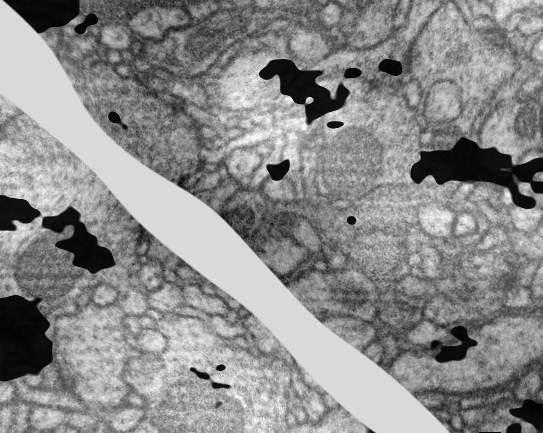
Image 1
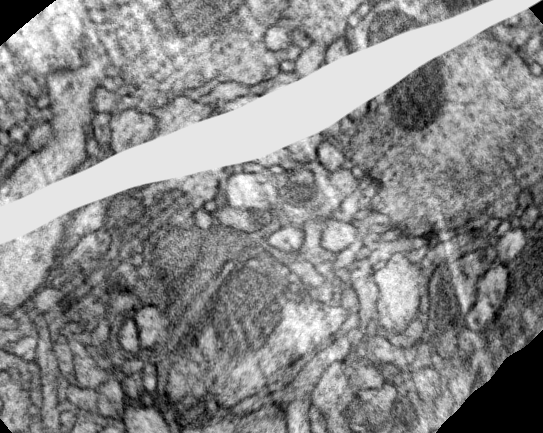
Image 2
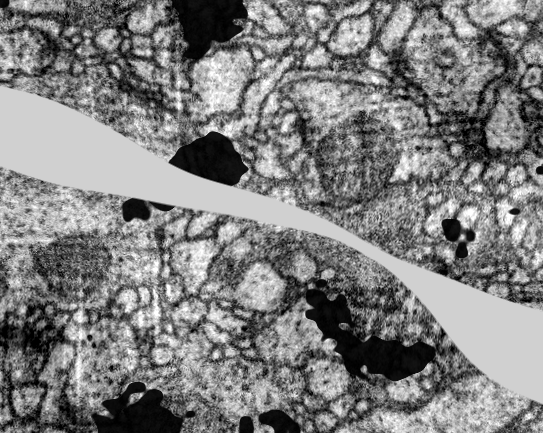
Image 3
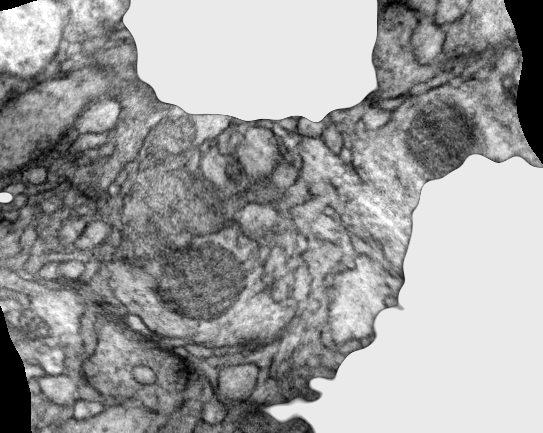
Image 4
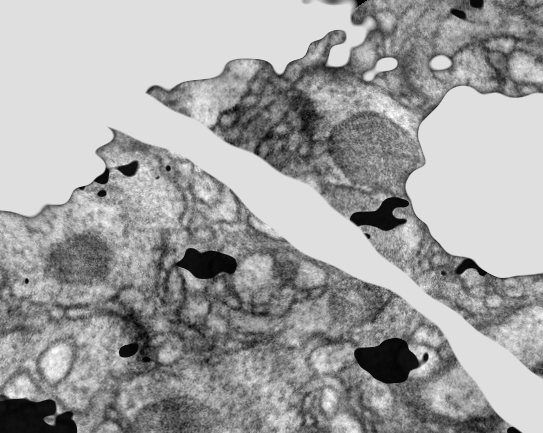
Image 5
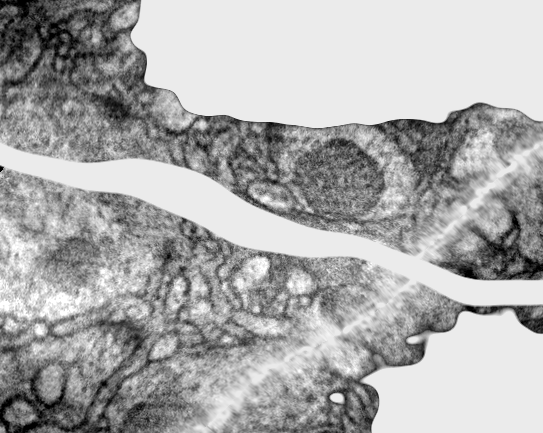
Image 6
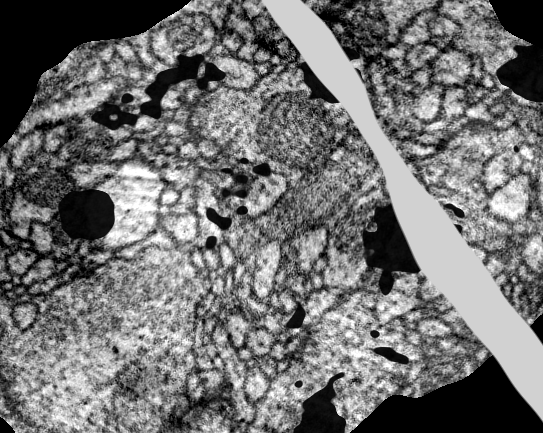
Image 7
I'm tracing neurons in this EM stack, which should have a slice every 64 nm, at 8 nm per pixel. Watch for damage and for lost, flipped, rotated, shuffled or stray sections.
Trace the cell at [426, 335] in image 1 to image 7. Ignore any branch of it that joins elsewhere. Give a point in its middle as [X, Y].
[514, 201]

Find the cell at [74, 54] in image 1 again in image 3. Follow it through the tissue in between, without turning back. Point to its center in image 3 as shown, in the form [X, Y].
[86, 50]

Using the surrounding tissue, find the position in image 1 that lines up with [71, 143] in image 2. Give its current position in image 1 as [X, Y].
[406, 372]

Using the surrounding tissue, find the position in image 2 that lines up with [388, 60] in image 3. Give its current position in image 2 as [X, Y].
[283, 402]

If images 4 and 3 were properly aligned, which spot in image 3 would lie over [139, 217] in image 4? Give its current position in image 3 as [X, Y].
[392, 238]

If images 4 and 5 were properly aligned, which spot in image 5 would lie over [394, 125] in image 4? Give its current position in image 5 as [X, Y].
[118, 281]

